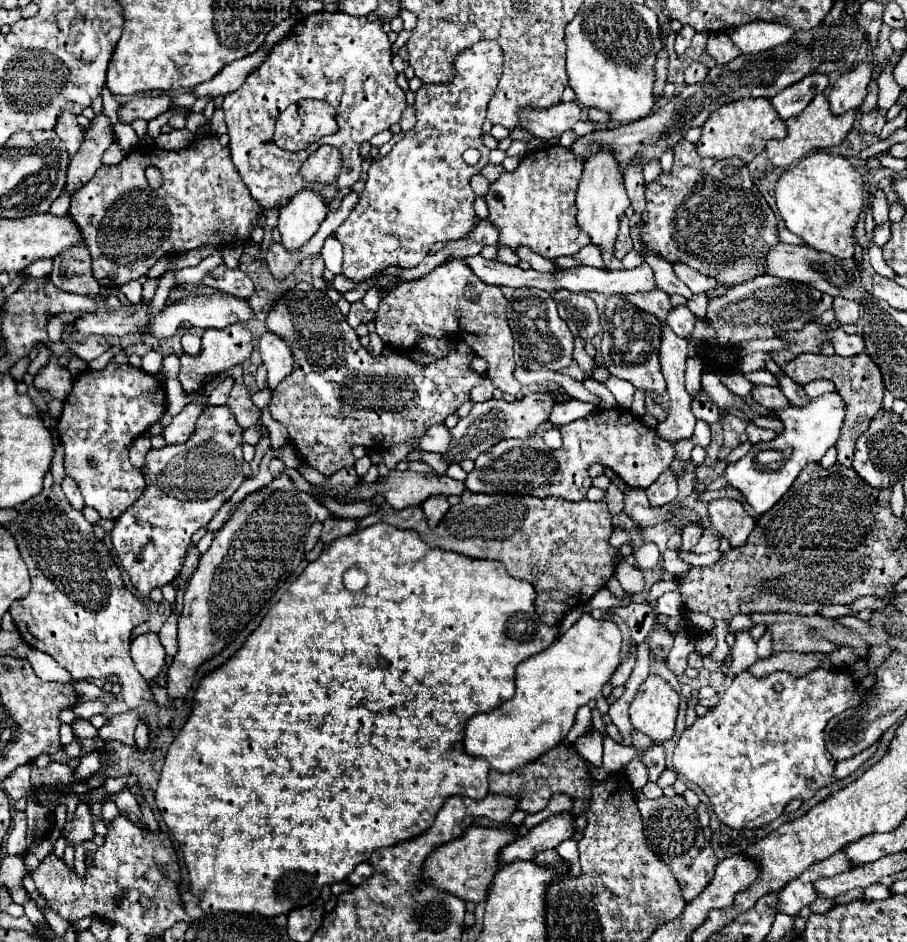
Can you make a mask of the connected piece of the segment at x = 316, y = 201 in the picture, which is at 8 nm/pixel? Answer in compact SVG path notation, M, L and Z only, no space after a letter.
M311 190L297 192L291 202L279 210L277 230L281 234L283 248L287 248L287 252L299 252L319 230L327 212L329 210L319 194Z

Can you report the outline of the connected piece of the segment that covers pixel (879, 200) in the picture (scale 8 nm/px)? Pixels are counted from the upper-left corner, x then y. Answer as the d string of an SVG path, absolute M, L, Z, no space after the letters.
M877 190L875 202L873 202L873 218L875 218L875 222L877 222L877 224L887 222L887 220L889 220L889 218L887 218L887 212L889 212L887 198L885 198L885 194L883 194L881 190Z

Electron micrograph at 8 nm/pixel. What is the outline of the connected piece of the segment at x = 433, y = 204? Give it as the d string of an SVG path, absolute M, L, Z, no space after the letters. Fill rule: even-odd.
M477 42L455 58L455 76L447 84L423 84L417 90L413 104L417 110L415 128L405 132L403 140L397 142L387 156L371 164L367 184L357 206L335 232L335 238L343 244L343 274L347 278L363 282L371 274L393 264L413 268L417 266L417 254L427 254L435 242L459 240L475 226L475 194L469 180L489 162L489 148L481 142L481 126L485 120L487 102L497 88L501 68L503 52L499 44ZM467 148L477 148L481 152L481 160L475 166L465 164L461 158Z

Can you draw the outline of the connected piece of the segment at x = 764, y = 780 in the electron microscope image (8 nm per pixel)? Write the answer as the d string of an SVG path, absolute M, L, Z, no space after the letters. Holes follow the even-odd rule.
M817 668L801 678L793 678L785 672L761 678L751 672L741 672L725 690L721 700L705 716L697 718L693 726L683 730L673 752L675 772L703 788L713 812L725 826L733 830L761 828L779 818L789 800L807 800L819 788L835 782L833 768L837 762L825 750L823 730L827 720L861 702L863 694L865 690L855 690L855 682L849 678L847 668ZM777 684L781 684L781 690L775 690Z

